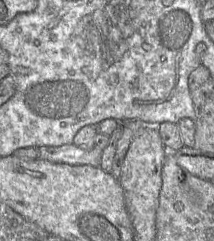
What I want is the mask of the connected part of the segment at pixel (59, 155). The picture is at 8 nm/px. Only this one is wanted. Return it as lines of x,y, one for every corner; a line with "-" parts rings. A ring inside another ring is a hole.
74,144
61,146
43,146
39,149
38,159
52,163
65,163
69,165
91,165
99,167
102,152
94,146
92,149
85,150

